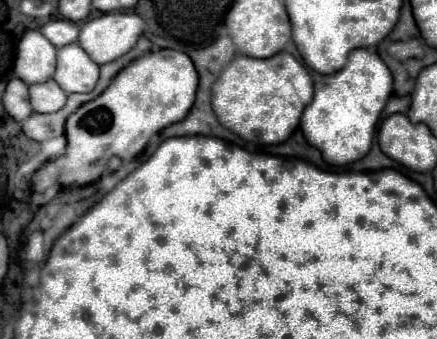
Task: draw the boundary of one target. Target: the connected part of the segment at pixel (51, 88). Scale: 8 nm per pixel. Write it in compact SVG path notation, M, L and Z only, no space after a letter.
M55 80L29 86L29 96L35 112L57 112L67 100L67 94L59 88L59 84L55 84Z

